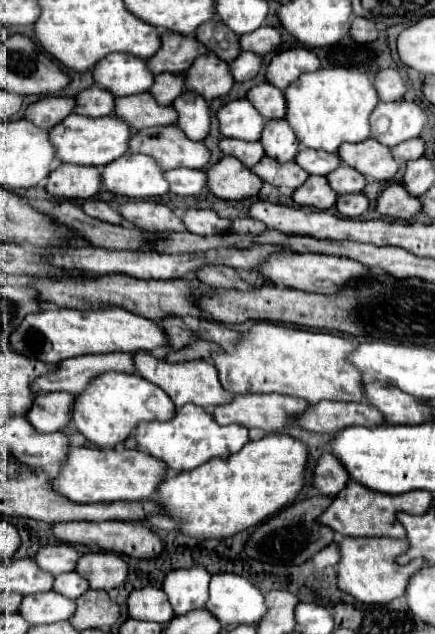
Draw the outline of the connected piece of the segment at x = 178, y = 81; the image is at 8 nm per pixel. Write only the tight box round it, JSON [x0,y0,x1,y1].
[151,73,185,105]

